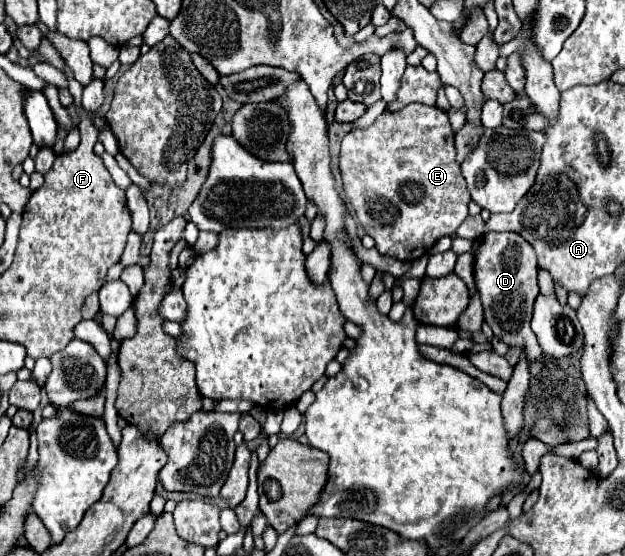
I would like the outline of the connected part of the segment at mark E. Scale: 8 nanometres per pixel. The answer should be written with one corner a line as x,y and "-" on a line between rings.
411,103
401,111
381,113
371,127
351,129
341,141
339,169
345,195
355,209
357,221
367,231
367,235
375,239
375,249
381,255
399,261
415,261
421,255
427,255
441,237
451,237
467,217
471,195
465,187
461,167
455,161
453,129
449,125
449,117
439,107

